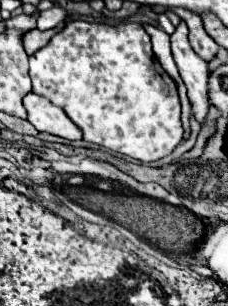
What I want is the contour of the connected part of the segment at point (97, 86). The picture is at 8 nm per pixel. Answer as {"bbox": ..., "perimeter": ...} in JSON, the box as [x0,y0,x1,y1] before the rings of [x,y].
{"bbox":[29,21,183,163],"perimeter":[[[69,21],[43,49],[29,57],[29,77],[33,81],[33,91],[61,107],[83,131],[83,139],[99,147],[127,155],[141,163],[151,163],[169,155],[183,139],[177,85],[157,63],[151,39],[137,23],[119,23],[111,27],[103,23]]]}

